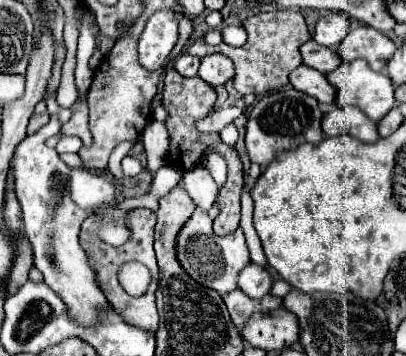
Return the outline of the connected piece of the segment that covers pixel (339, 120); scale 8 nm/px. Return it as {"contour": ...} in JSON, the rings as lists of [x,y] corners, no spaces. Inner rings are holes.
{"contour":[[[335,108],[323,116],[323,134],[341,136],[349,134],[363,142],[377,142],[377,124],[371,122],[359,108]]]}

